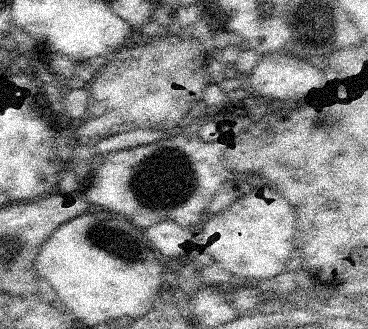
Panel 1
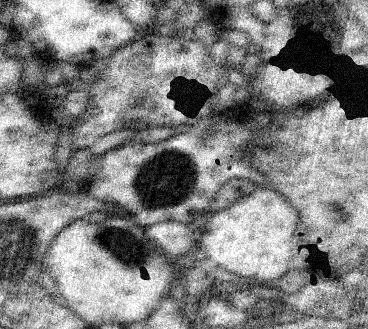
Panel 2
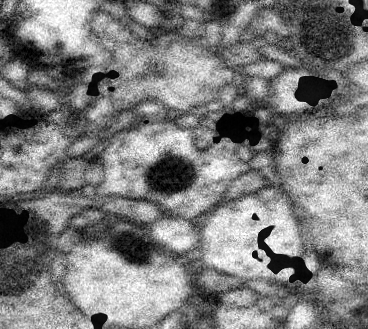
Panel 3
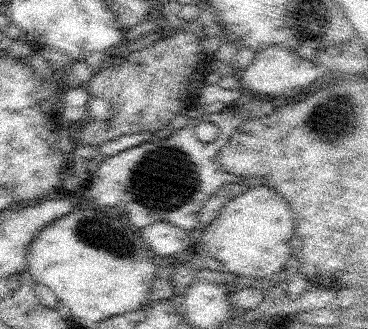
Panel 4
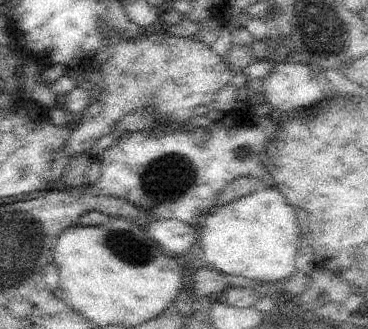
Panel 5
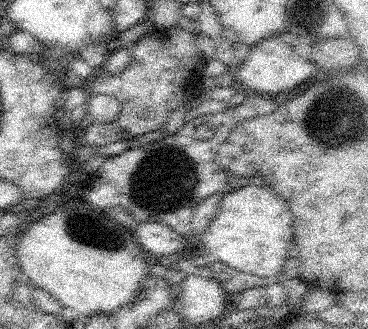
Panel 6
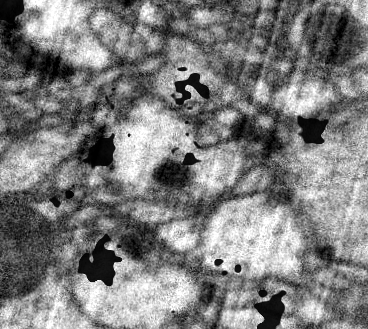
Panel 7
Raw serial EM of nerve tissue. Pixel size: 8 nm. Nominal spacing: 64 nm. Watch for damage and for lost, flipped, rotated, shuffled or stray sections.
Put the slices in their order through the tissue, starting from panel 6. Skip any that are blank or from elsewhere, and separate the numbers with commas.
6, 4, 1, 2, 5, 3, 7

